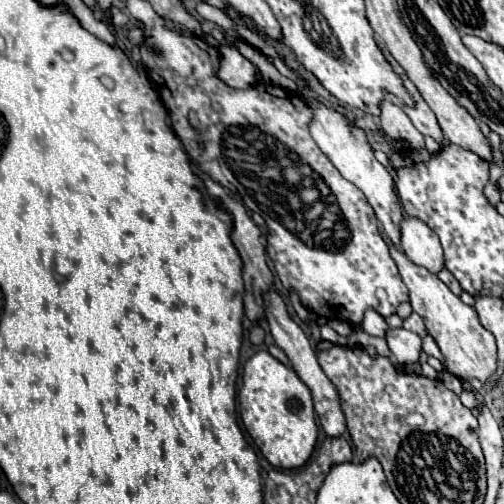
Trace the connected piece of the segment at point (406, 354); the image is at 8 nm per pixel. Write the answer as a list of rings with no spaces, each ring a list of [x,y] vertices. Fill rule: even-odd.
[[[389,329],[387,343],[399,363],[417,363],[421,355],[423,339],[407,329]]]

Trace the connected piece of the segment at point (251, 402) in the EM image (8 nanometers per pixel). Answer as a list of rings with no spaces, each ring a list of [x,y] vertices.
[[[267,351],[255,353],[243,367],[243,387],[239,391],[239,413],[255,445],[261,449],[263,457],[273,467],[295,469],[309,459],[317,443],[317,425],[315,425],[311,391],[297,377],[293,369],[279,363]]]

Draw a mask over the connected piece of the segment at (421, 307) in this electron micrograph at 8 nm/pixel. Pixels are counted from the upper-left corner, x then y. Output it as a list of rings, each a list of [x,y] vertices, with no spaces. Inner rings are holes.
[[[389,247],[389,251],[399,267],[403,283],[409,289],[409,301],[413,305],[413,311],[423,317],[427,331],[433,335],[435,343],[439,345],[445,357],[447,369],[459,379],[465,379],[465,381],[479,379],[481,383],[487,383],[487,379],[497,369],[497,347],[495,347],[493,335],[479,323],[475,309],[465,305],[457,295],[453,295],[449,287],[443,281],[439,281],[437,275],[429,273],[423,267],[413,265],[405,257],[405,253],[397,251],[395,247]]]

